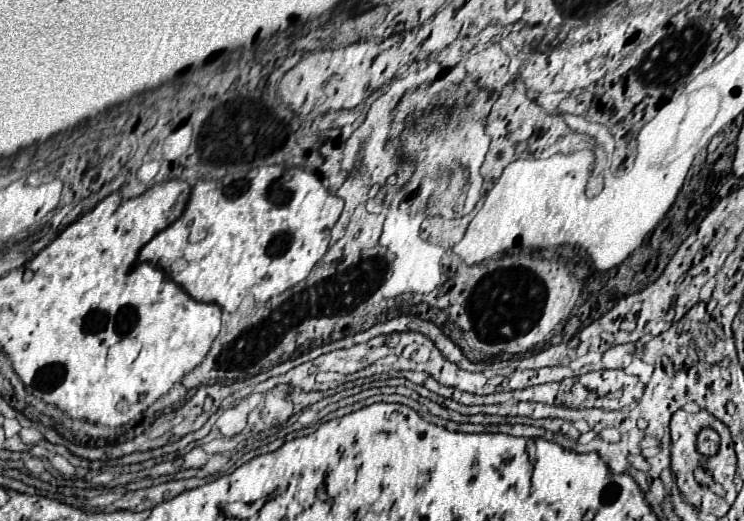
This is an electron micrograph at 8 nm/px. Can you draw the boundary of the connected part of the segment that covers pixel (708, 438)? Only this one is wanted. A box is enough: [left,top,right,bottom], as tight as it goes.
[697,429,719,455]

